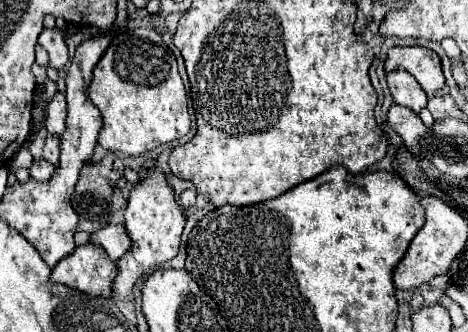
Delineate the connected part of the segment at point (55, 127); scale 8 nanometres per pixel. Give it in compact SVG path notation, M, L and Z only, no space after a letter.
M56 92L52 102L48 104L48 116L46 116L46 130L48 134L62 136L66 128L66 96Z

